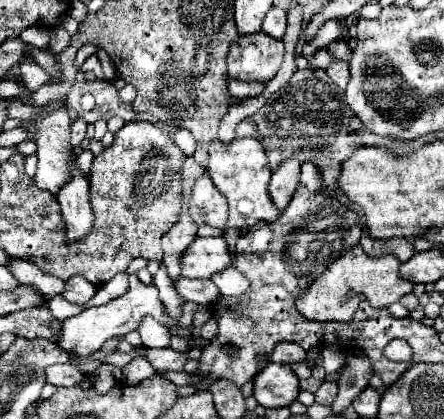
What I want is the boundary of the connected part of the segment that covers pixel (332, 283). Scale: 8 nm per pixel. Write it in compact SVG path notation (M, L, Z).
M357 245L351 251L347 251L343 257L339 257L335 263L331 263L331 267L327 267L327 271L323 271L323 275L315 279L315 283L307 291L303 291L303 295L295 303L297 311L303 313L305 319L311 319L311 321L349 323L355 311L355 301L347 297L351 293L365 295L373 307L389 307L391 303L399 301L403 295L411 293L415 287L415 283L399 277L399 265L401 261L393 255L369 257L363 251L363 247Z

